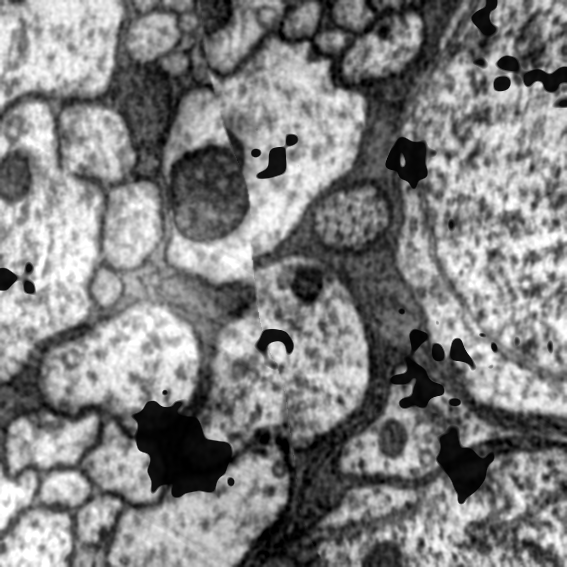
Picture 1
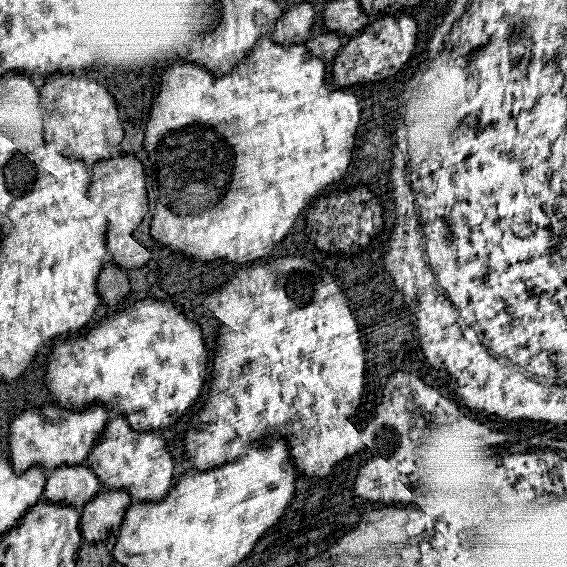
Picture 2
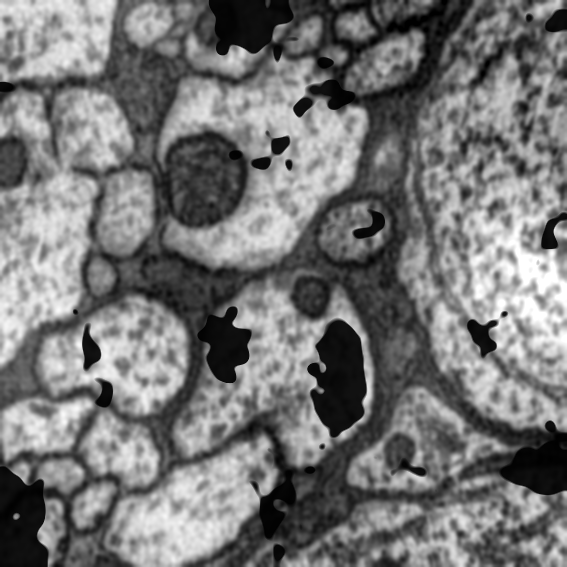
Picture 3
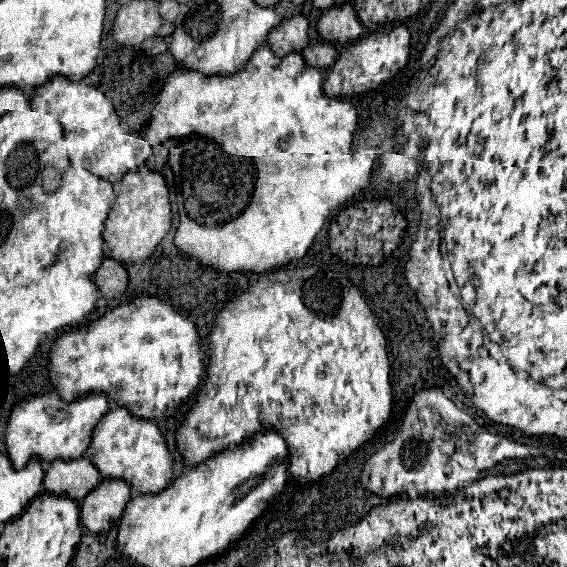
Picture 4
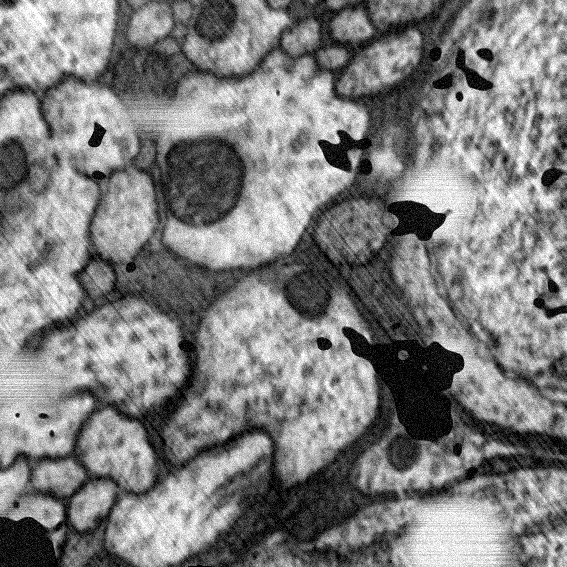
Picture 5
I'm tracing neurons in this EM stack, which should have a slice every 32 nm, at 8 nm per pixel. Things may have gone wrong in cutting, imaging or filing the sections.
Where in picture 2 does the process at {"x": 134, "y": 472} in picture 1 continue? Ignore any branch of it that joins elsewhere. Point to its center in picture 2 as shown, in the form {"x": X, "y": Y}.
{"x": 140, "y": 463}

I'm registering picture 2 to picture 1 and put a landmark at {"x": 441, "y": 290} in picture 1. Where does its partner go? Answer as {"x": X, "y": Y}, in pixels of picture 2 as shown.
{"x": 434, "y": 294}

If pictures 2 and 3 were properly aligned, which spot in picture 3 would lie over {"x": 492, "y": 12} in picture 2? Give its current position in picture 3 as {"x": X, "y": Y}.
{"x": 503, "y": 22}

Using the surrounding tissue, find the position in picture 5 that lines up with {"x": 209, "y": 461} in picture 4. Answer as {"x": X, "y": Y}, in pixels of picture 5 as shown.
{"x": 196, "y": 460}

